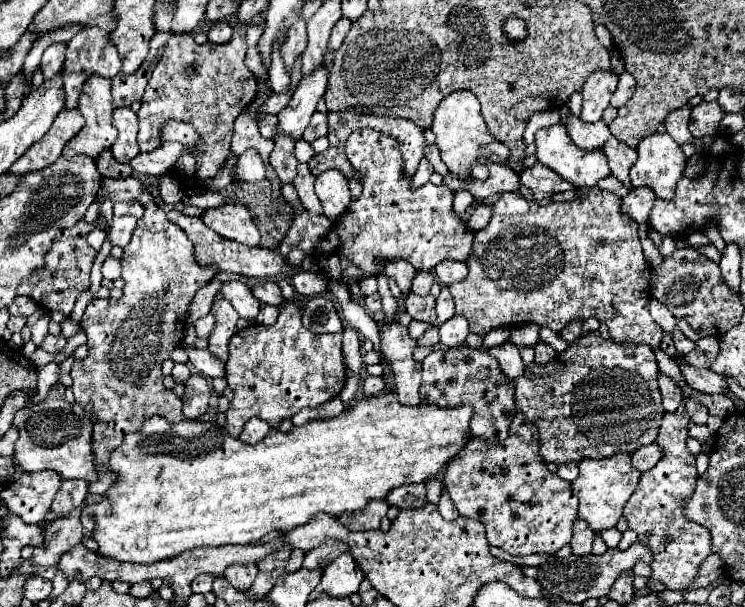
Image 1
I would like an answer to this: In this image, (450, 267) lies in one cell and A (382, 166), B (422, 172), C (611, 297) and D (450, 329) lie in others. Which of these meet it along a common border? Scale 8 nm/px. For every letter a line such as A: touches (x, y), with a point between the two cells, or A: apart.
A: touches (449, 259)
B: apart
C: touches (463, 278)
D: apart

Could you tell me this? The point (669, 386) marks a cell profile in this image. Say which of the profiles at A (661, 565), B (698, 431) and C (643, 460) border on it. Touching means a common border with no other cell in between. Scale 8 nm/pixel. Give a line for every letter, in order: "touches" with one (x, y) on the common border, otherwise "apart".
A: touches (676, 409)
B: apart
C: apart

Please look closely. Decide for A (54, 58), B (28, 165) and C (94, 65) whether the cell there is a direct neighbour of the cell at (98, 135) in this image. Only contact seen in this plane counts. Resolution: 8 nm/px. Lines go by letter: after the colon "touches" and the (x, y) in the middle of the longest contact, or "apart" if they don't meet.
A: apart
B: touches (77, 132)
C: touches (86, 81)

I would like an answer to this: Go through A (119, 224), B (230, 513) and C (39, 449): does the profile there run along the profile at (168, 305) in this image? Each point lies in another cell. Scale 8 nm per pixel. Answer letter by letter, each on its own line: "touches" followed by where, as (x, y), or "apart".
A: touches (131, 234)
B: touches (123, 440)
C: touches (90, 440)

